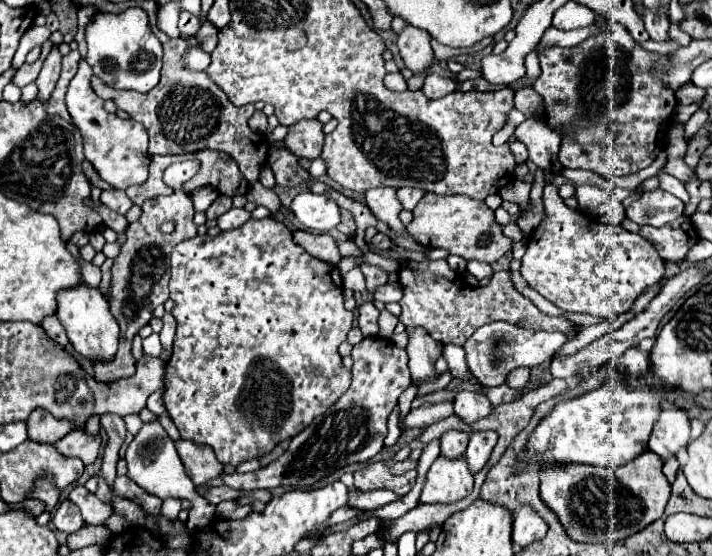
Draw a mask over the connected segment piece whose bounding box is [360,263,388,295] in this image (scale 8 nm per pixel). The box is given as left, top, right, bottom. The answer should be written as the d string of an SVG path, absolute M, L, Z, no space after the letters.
M362 263L362 265L360 265L360 271L364 273L364 279L366 279L366 291L368 291L370 295L374 295L374 291L376 291L380 285L384 285L384 283L388 281L386 271L382 271L380 267Z

